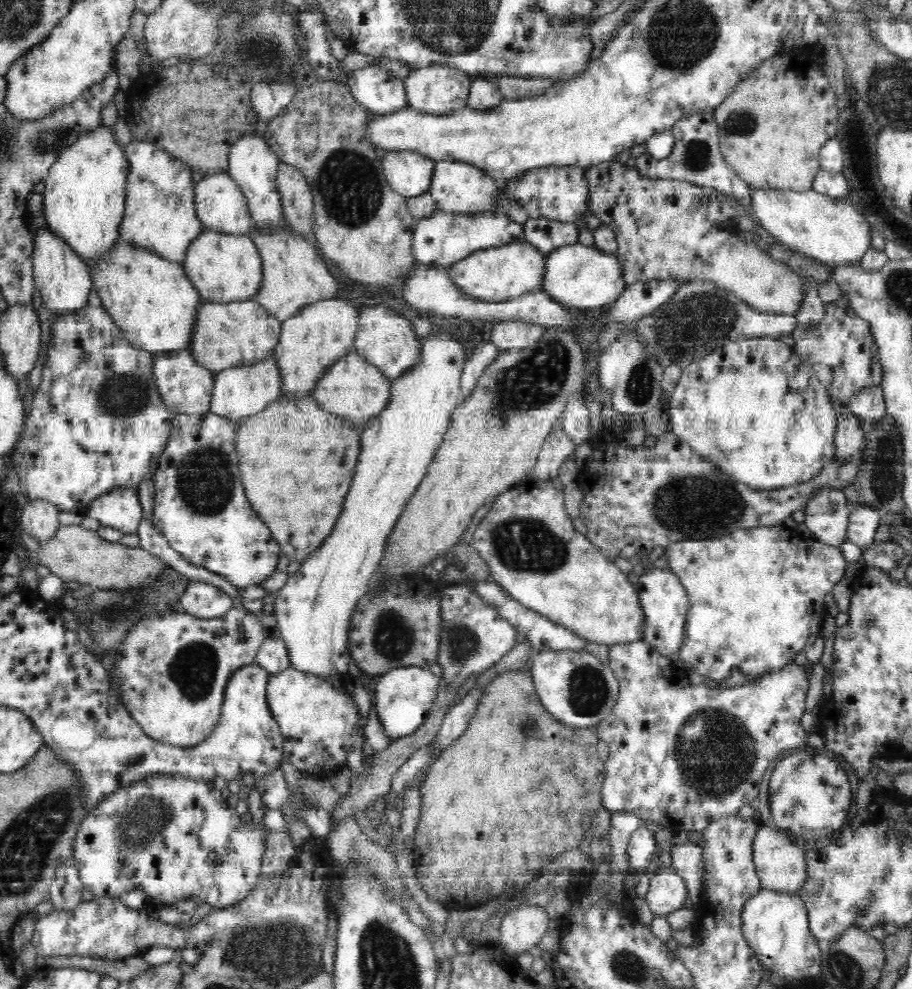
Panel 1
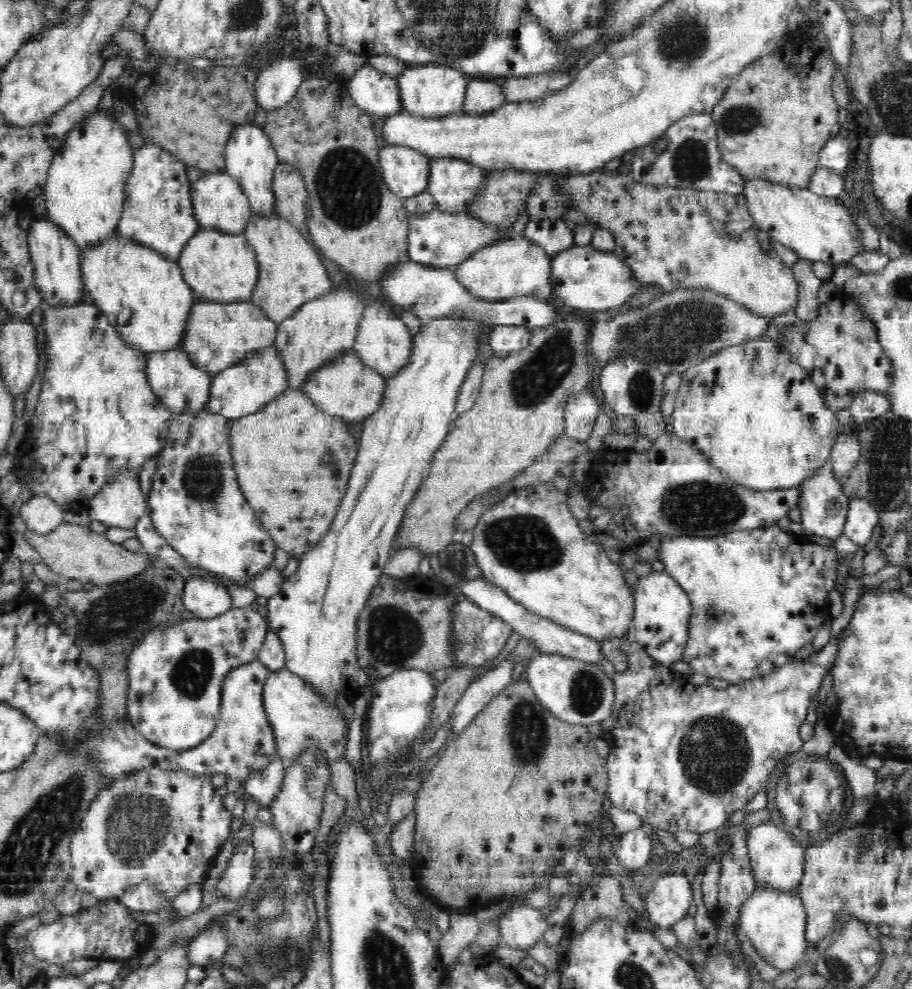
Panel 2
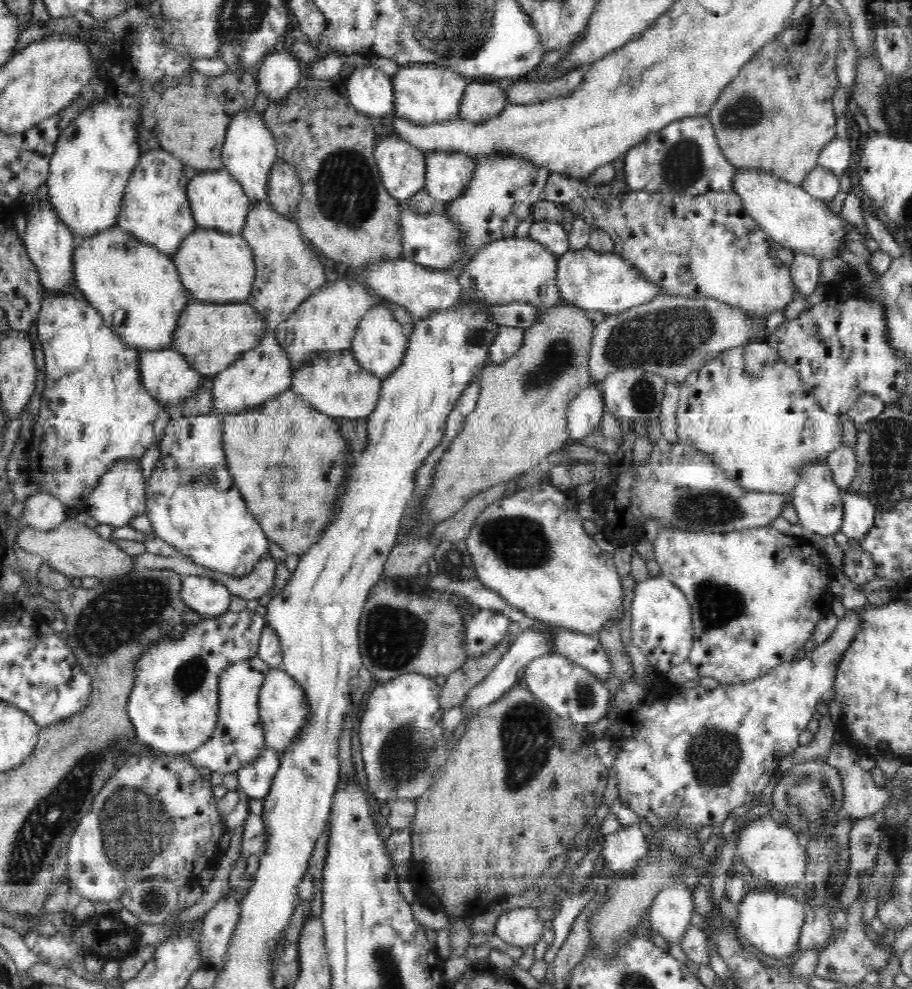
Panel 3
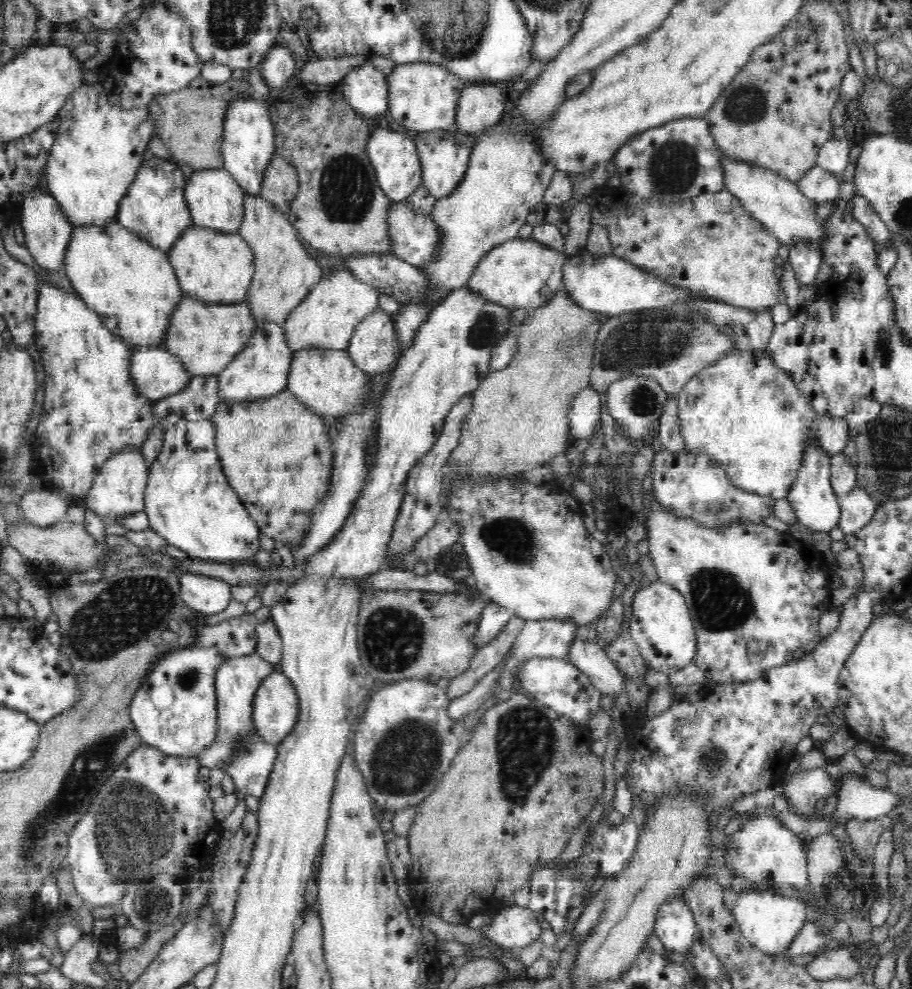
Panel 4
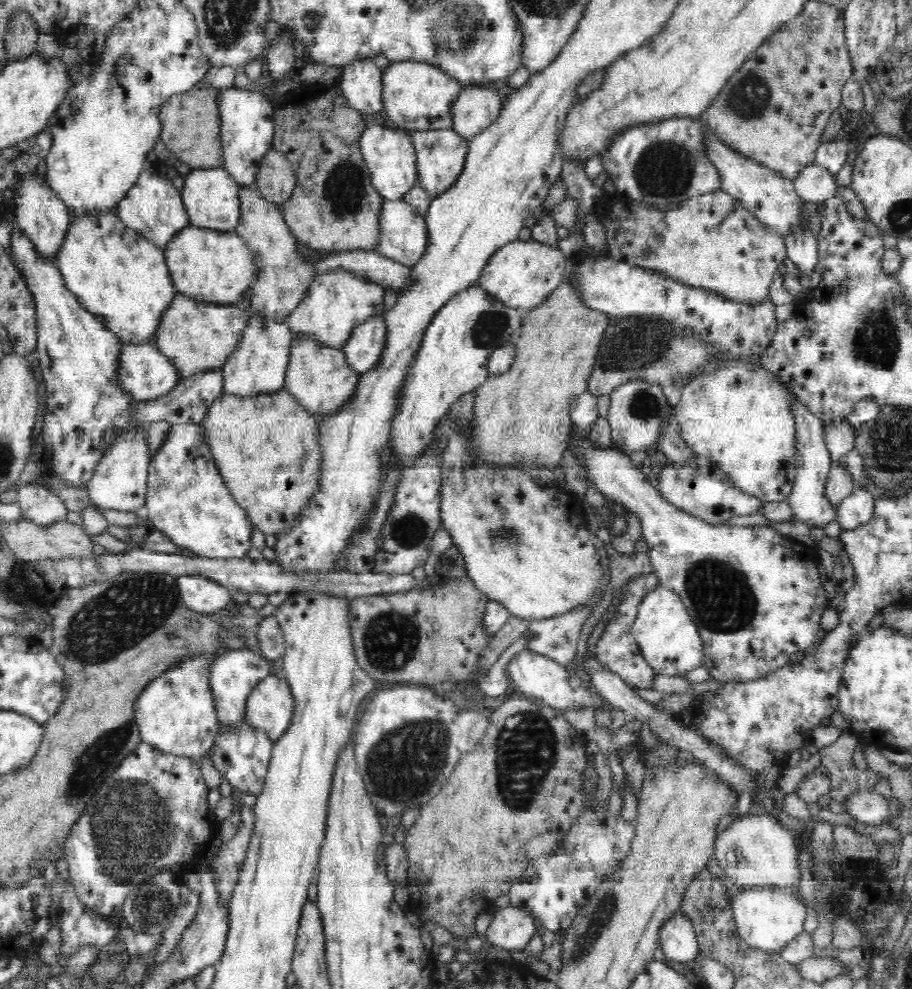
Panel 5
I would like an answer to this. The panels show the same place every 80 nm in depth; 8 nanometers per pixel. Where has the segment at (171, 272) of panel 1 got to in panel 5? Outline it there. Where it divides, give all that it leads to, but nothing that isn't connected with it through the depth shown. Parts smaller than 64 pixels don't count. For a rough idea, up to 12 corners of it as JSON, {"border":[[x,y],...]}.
{"border":[[117,214],[73,216],[54,261],[123,345],[174,300],[163,250]]}

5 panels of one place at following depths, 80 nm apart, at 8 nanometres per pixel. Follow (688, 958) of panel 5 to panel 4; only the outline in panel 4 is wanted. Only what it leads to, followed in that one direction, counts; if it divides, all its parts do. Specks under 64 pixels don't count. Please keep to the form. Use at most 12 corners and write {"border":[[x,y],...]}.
{"border":[[684,894],[666,897],[654,932],[667,952],[686,954],[695,918]]}

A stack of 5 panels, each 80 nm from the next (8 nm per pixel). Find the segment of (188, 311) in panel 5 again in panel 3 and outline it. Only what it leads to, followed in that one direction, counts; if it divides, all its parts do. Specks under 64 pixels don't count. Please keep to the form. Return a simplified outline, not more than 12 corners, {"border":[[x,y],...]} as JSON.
{"border":[[246,300],[189,301],[172,348],[213,377],[269,335]]}

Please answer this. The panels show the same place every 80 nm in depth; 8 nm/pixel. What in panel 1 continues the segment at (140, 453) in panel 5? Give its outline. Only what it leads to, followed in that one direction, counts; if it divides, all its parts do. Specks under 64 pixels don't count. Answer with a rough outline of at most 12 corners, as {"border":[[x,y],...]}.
{"border":[[134,487],[94,499],[86,515],[134,534],[144,509]]}

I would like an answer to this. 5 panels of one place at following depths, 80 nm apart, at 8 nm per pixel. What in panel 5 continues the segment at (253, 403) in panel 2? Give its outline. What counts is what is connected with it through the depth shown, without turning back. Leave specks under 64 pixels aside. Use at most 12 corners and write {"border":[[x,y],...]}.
{"border":[[251,317],[222,366],[223,393],[282,390],[293,336]]}

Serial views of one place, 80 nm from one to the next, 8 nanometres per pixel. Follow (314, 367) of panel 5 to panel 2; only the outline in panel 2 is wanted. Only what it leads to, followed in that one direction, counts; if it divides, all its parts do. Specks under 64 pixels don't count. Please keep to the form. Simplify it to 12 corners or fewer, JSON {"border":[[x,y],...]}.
{"border":[[352,351],[300,388],[324,412],[364,422],[386,378]]}

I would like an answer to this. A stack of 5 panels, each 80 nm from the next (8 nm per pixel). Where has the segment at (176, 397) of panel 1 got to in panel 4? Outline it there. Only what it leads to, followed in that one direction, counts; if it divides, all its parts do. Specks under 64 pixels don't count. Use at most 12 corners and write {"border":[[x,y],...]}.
{"border":[[165,347],[132,348],[140,393],[160,400],[192,374]]}

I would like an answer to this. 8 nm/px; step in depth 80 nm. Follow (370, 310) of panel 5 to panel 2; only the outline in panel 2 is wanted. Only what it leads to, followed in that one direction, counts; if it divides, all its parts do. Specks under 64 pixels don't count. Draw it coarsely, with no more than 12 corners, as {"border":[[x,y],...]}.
{"border":[[350,288],[278,323],[287,390],[351,352],[364,300]]}

